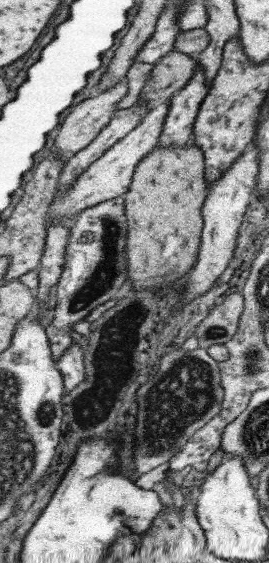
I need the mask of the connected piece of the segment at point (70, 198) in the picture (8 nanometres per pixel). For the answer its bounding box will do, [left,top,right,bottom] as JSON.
[48,98,170,226]

